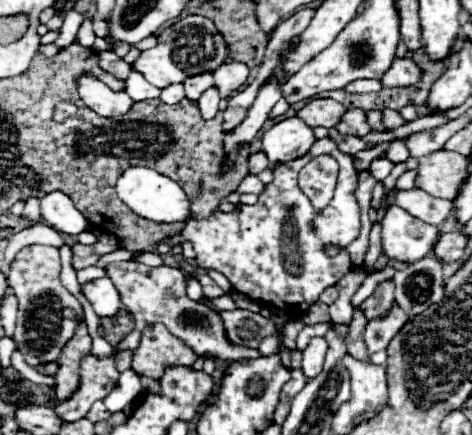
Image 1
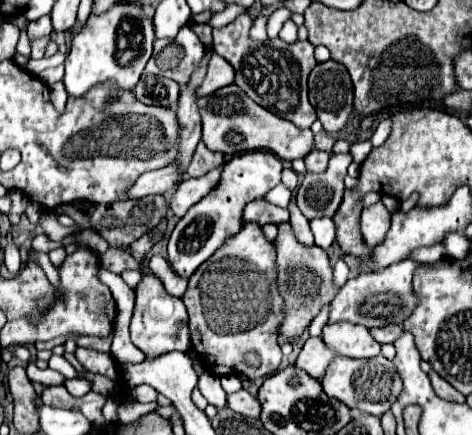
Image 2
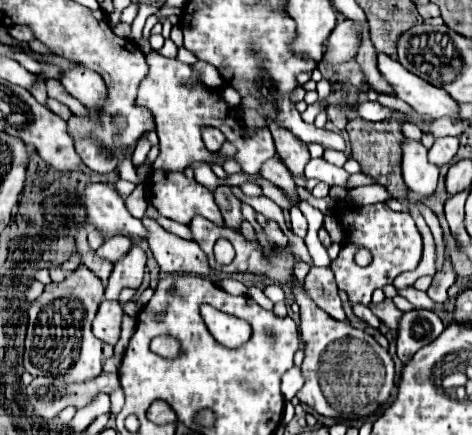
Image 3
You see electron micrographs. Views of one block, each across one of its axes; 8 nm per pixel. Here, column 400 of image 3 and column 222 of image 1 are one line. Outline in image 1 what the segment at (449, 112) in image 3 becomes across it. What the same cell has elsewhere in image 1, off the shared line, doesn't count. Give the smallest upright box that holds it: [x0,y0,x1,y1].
[214,62,248,100]

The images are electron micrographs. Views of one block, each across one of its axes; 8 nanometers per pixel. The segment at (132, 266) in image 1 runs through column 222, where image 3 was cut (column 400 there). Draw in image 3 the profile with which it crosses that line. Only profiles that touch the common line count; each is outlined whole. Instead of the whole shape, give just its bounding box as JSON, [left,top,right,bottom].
[396,310,446,362]

